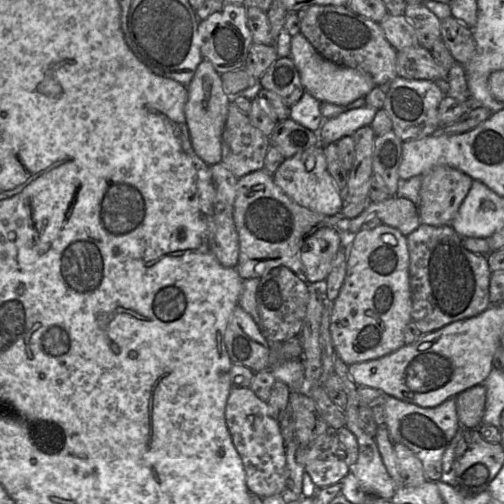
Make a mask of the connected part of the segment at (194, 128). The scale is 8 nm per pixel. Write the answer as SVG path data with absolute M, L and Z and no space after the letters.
M203 59L187 86L187 91L185 118L192 148L196 155L207 165L218 164L221 162L221 137L230 104L230 96L224 90L221 74L214 69L209 60Z

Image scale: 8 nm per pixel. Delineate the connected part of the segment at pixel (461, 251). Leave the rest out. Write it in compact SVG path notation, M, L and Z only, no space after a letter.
M421 223L407 236L412 321L422 334L436 331L452 322L477 316L490 305L491 270L487 255L475 254L462 244L451 225Z

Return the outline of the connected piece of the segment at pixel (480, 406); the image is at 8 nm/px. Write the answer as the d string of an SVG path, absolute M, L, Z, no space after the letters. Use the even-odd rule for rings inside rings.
M483 384L475 385L459 393L455 399L457 417L461 427L477 429L482 424L485 410L485 386Z

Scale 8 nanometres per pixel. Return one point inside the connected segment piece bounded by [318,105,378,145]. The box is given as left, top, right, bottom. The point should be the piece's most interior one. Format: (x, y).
(345, 124)

